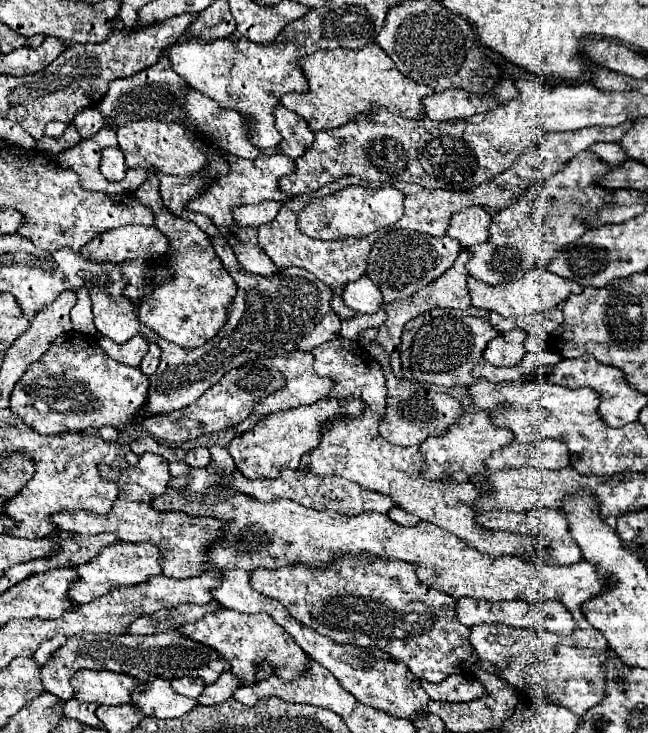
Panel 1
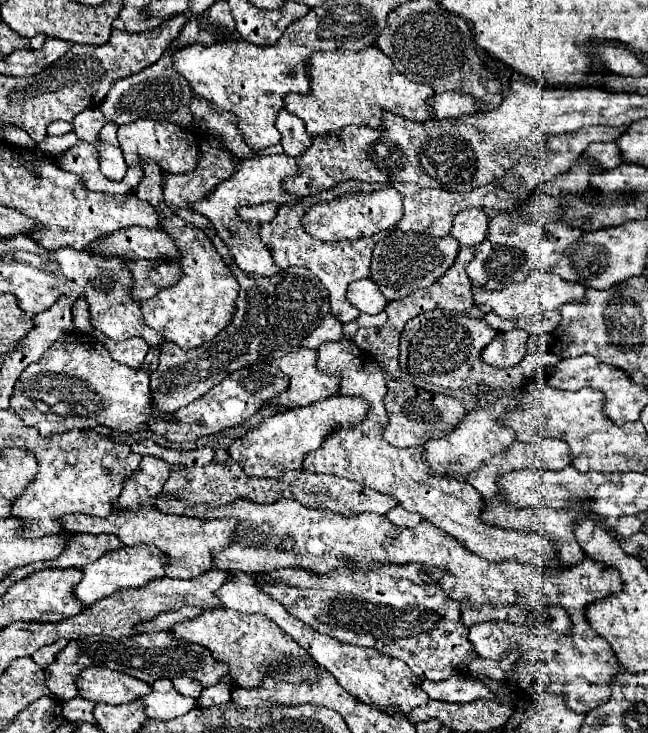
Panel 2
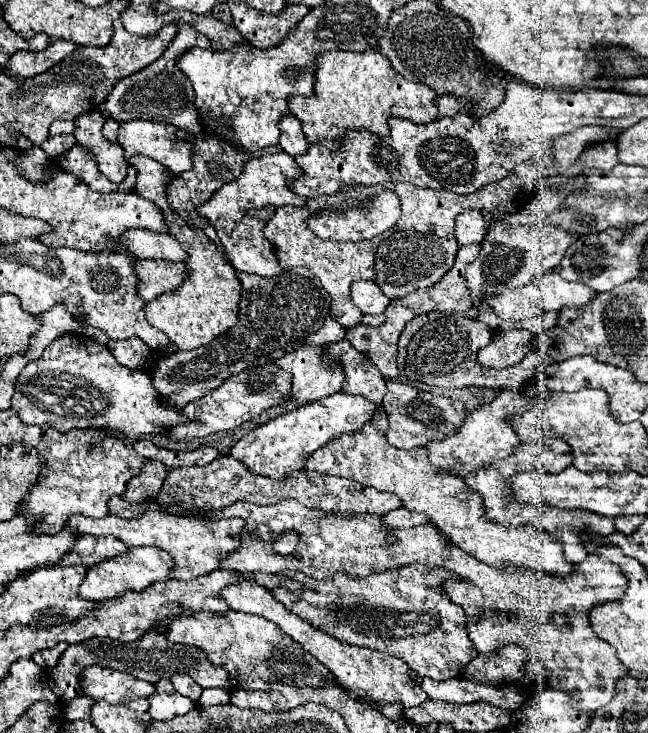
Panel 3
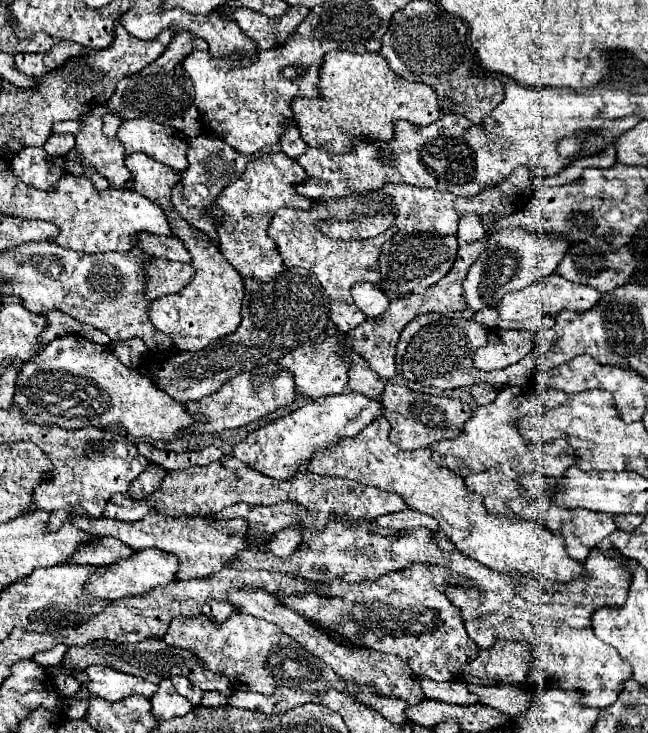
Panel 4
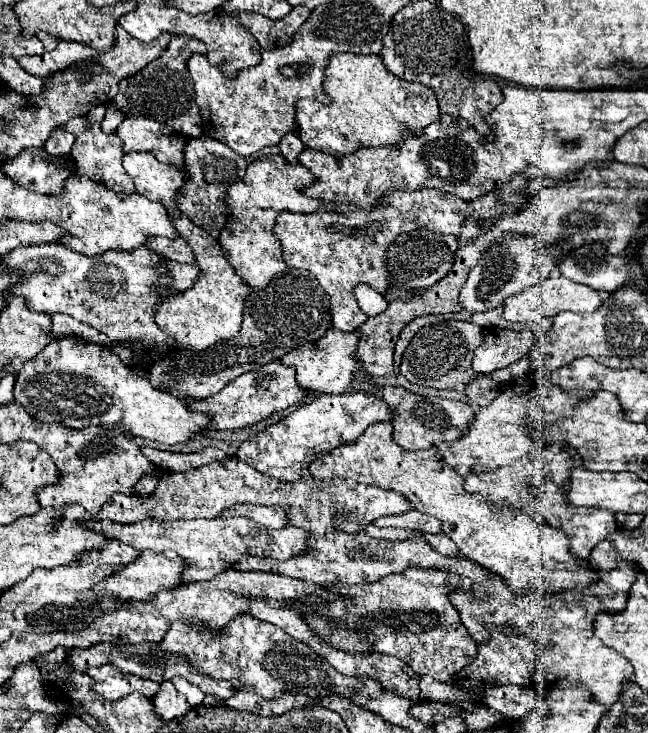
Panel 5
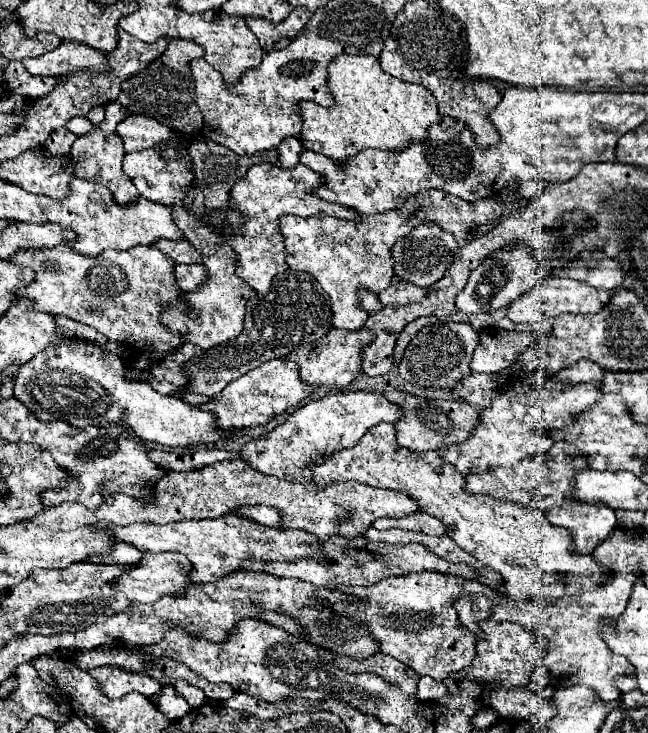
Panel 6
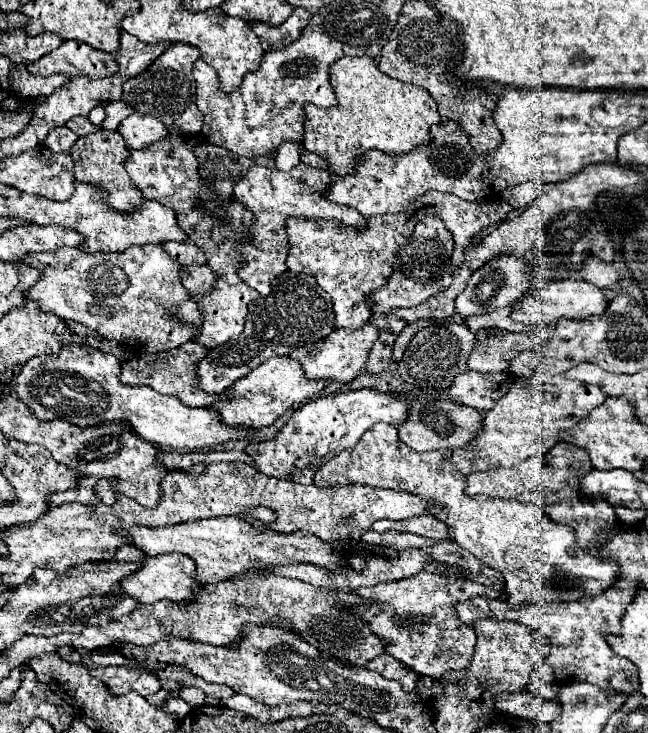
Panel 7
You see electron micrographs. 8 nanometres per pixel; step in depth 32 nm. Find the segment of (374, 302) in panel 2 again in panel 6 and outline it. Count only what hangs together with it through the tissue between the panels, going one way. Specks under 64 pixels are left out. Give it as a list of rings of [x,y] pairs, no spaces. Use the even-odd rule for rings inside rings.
[[[358,288],[358,300],[360,300],[360,306],[368,312],[368,314],[376,314],[384,308],[384,304],[380,304],[380,296],[368,288]]]

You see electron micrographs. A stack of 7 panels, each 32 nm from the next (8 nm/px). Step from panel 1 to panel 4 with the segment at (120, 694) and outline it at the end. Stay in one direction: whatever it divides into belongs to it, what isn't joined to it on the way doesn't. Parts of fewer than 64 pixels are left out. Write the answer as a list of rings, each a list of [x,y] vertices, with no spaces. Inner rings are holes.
[[[90,666],[84,672],[88,674],[88,682],[86,682],[88,692],[108,702],[118,702],[128,696],[150,698],[156,692],[156,684],[140,680],[132,674],[118,672],[108,666]]]

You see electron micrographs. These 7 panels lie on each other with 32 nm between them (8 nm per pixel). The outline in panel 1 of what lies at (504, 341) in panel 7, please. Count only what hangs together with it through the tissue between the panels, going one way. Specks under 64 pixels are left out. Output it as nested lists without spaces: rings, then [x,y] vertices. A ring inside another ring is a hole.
[[[518,328],[498,334],[494,340],[490,340],[488,348],[484,350],[484,358],[494,366],[516,366],[526,354],[524,340],[526,332]]]

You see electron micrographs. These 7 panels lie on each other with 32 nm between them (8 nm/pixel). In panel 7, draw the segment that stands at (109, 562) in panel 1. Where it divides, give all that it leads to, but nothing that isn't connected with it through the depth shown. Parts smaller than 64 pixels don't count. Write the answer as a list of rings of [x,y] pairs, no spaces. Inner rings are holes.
[[[158,554],[158,556],[144,556],[144,564],[134,574],[126,576],[120,582],[120,590],[128,594],[130,598],[146,604],[154,604],[162,598],[174,600],[174,602],[186,602],[192,598],[192,590],[200,588],[194,580],[194,562],[184,554]]]

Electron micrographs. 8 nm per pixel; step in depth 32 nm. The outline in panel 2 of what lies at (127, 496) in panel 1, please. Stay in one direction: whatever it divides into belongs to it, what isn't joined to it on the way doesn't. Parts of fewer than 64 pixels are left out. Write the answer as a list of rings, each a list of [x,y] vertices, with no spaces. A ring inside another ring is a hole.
[[[142,456],[140,468],[132,472],[124,484],[122,492],[118,496],[120,508],[108,514],[108,518],[96,518],[90,514],[66,514],[60,518],[60,526],[66,532],[84,532],[84,534],[114,534],[122,544],[154,544],[164,554],[168,554],[170,564],[166,564],[166,576],[170,578],[196,578],[212,568],[212,556],[230,546],[230,534],[236,526],[236,520],[208,520],[208,518],[190,518],[190,516],[178,516],[178,514],[162,514],[156,510],[154,502],[164,490],[164,484],[170,476],[168,464],[162,462],[162,458],[156,456]]]

